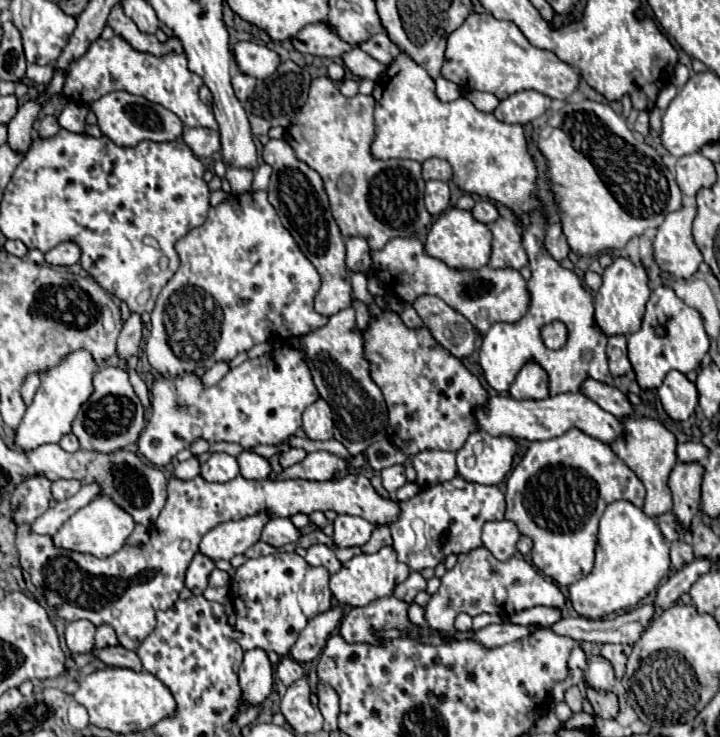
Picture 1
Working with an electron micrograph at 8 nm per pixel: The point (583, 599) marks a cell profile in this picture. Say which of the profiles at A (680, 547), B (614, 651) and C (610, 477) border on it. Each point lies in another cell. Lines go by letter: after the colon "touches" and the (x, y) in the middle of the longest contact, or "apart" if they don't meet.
A: touches (669, 556)
B: apart
C: touches (597, 532)

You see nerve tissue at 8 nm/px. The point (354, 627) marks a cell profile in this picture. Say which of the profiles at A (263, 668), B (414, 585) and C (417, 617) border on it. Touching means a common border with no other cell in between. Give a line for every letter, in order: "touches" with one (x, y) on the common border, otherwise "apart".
A: apart
B: touches (401, 598)
C: touches (407, 617)

